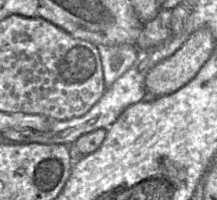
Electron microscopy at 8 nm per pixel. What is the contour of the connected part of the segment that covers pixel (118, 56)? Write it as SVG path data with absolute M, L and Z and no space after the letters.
M132 44L98 45L106 88L110 87L135 63L139 50Z

